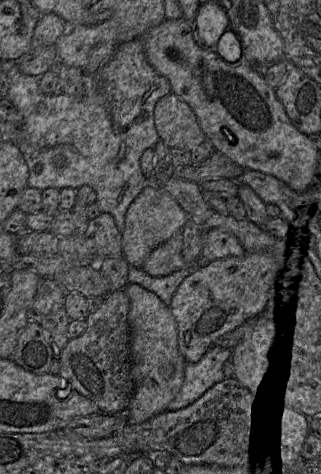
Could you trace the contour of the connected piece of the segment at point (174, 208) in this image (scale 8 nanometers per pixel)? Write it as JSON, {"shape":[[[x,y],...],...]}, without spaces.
{"shape":[[[149,183],[129,205],[122,233],[122,255],[129,265],[140,268],[149,254],[160,244],[182,230],[188,216],[179,203],[157,183]]]}

